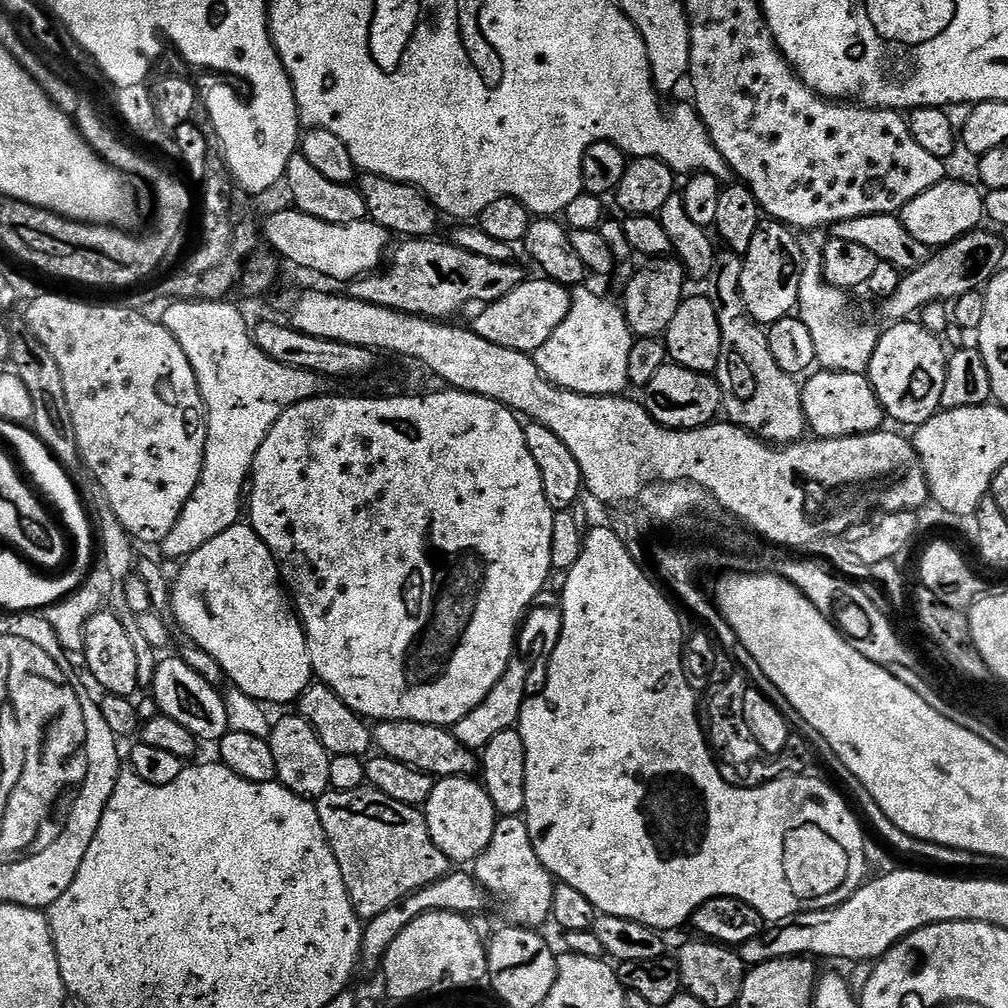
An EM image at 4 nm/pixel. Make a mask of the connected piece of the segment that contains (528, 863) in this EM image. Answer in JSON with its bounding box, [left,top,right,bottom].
[474,815,556,930]

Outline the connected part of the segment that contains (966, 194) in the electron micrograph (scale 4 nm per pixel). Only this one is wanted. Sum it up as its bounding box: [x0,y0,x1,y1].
[899,178,986,250]

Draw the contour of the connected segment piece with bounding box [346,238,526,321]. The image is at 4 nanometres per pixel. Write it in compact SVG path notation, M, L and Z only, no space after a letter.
M408 238L397 243L400 245L396 253L395 248L391 253L390 263L359 280L351 281L346 288L347 295L358 302L370 302L374 306L409 312L411 316L426 316L443 321L452 318L455 312L462 311L467 304L492 304L498 298L510 294L510 290L517 288L526 279L526 273L519 268L519 263L494 262L490 258L470 254L457 244L436 242L432 238Z

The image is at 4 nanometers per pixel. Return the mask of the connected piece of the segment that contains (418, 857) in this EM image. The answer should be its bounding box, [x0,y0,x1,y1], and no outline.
[315,786,450,921]

